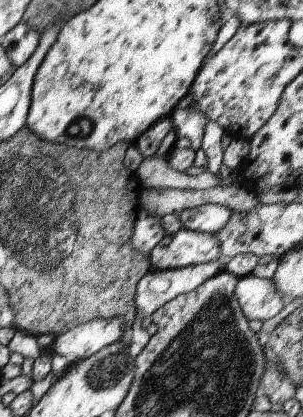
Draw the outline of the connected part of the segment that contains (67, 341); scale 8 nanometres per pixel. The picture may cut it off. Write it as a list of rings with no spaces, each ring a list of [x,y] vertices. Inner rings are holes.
[[[95,319],[55,335],[49,349],[68,359],[87,359],[123,339],[123,319]]]

